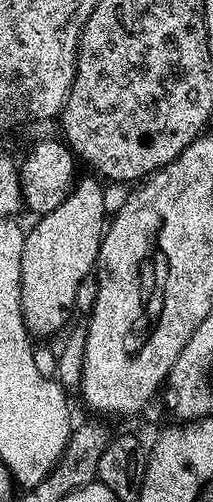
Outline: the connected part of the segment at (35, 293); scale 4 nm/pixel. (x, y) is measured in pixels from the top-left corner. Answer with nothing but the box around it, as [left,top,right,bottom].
[20,178,106,336]

